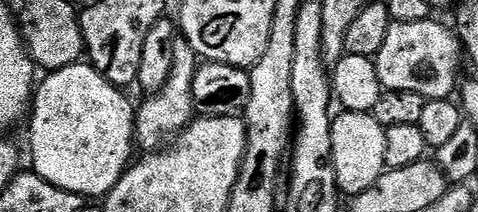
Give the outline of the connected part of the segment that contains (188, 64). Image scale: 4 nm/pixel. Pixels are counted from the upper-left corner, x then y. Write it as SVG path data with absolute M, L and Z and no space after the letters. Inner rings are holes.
M183 35L177 36L174 43L174 67L170 71L170 79L158 92L145 96L144 102L138 105L136 115L135 144L144 148L145 154L157 152L169 143L176 140L185 129L188 128L194 117L194 106L192 104L192 88L194 87L194 75L198 58L194 47Z

